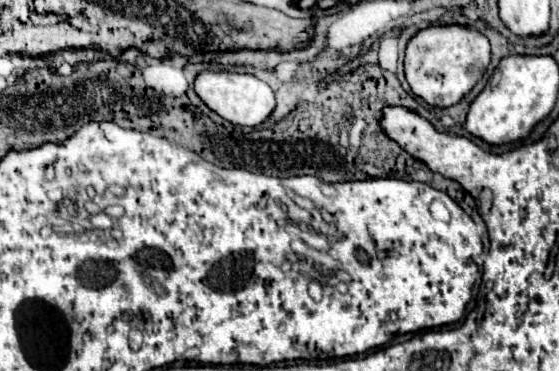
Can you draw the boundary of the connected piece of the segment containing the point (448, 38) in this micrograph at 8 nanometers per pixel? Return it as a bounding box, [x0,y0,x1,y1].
[405,26,489,106]

